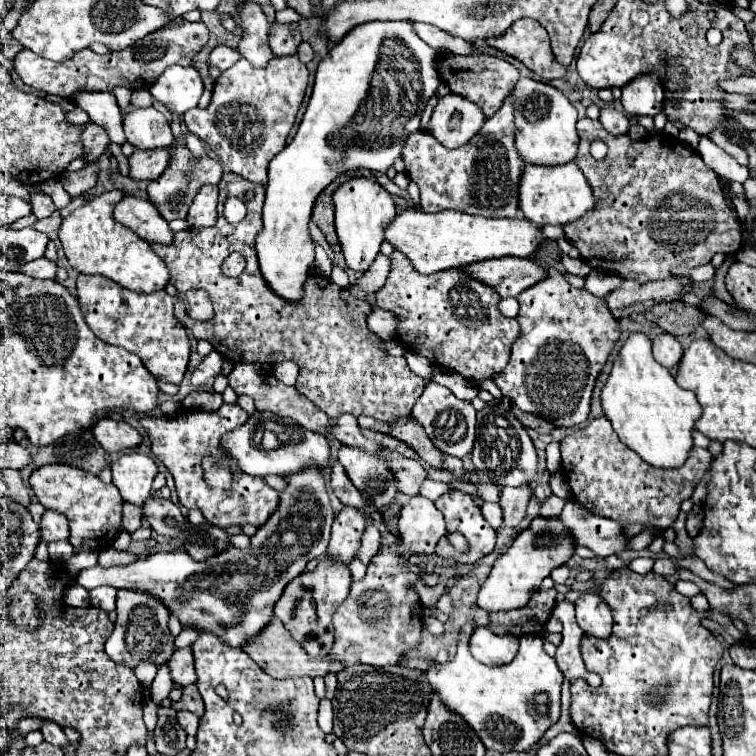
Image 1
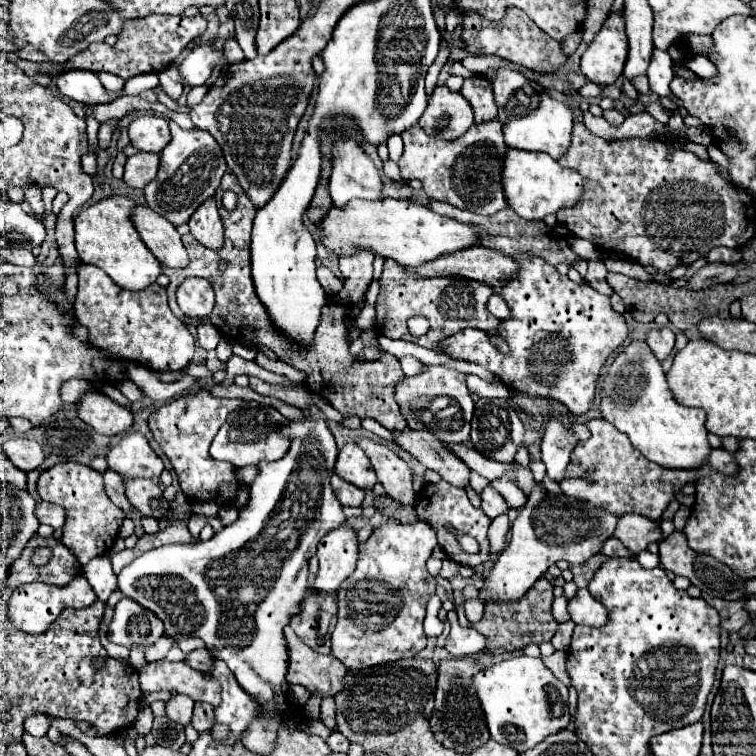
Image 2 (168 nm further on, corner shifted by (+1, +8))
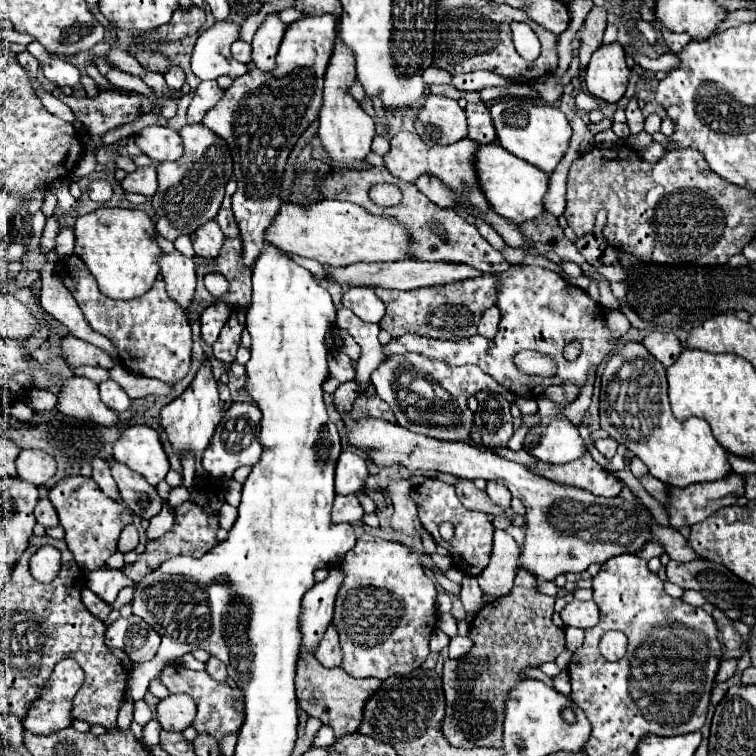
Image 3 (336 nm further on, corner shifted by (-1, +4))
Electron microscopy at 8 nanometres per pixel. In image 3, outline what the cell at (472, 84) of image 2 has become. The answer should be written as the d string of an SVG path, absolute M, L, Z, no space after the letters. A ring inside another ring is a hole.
M469 103L467 105L467 125L469 125L469 137L481 145L495 141L495 127L491 121L491 115L485 107L485 103Z

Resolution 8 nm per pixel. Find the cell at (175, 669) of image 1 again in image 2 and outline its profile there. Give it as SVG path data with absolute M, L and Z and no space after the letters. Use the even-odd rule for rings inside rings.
M203 647L203 649L193 649L191 653L187 653L187 659L185 659L185 663L187 665L191 665L193 669L199 669L199 671L209 671L211 669L211 651L207 649L207 647Z

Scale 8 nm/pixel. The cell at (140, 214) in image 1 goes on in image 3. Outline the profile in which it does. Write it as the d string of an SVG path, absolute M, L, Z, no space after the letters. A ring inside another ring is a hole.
M179 251L163 253L159 259L161 275L167 283L167 293L177 305L189 309L195 295L195 263Z

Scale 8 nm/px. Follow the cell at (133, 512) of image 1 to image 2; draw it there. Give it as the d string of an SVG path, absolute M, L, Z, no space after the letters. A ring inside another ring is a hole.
M109 469L105 475L105 493L109 495L109 499L123 509L123 513L129 517L131 515L131 509L133 505L127 501L127 495L125 495L125 485L123 485L123 479L119 473L115 473L113 469Z

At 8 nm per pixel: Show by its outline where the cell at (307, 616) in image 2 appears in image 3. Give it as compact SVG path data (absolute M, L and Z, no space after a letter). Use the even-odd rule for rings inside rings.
M329 625L329 629L325 631L325 637L323 637L321 645L317 647L315 659L325 667L341 665L341 647L339 647L339 637L337 637L337 631L333 629L333 625Z

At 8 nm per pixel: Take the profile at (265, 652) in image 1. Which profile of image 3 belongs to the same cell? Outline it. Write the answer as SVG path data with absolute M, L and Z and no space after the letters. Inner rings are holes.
M303 655L297 663L297 675L295 675L295 689L297 689L297 701L299 707L311 715L321 719L325 725L333 727L337 737L343 737L345 733L353 733L361 725L361 713L365 709L365 701L381 687L379 679L353 679L349 673L345 673L341 667L327 669L323 667L313 655Z

